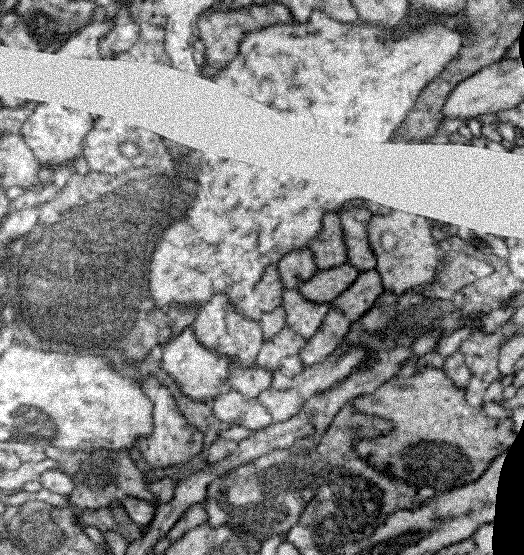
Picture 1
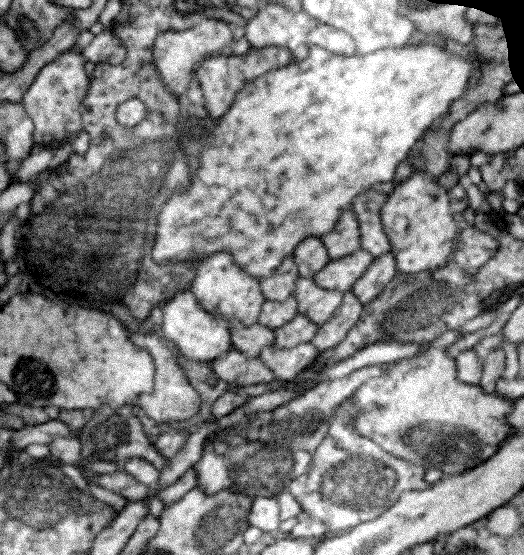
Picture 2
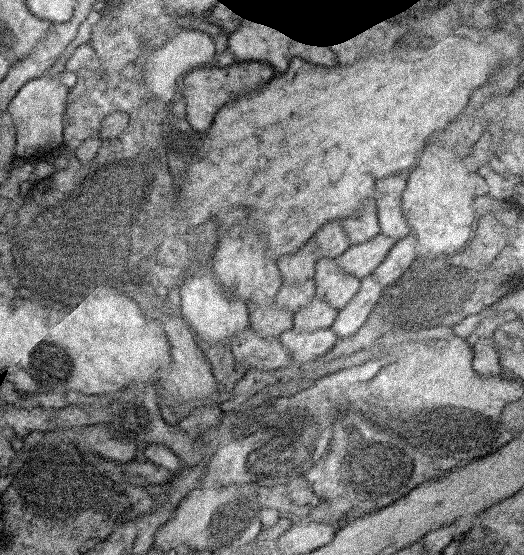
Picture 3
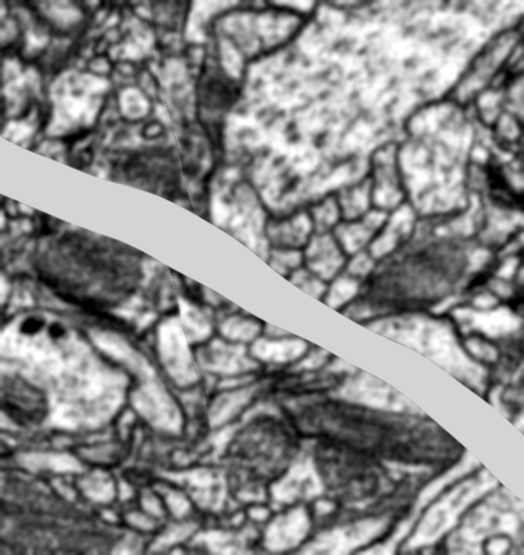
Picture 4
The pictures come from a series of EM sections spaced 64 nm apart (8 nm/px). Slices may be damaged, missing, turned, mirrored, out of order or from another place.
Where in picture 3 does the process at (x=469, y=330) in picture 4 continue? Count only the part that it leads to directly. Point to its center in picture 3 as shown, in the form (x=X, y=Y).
(x=523, y=357)

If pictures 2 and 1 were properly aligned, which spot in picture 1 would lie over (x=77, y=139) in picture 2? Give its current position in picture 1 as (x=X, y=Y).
(x=79, y=166)

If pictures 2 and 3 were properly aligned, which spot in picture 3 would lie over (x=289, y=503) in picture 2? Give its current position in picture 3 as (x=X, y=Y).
(x=307, y=489)

